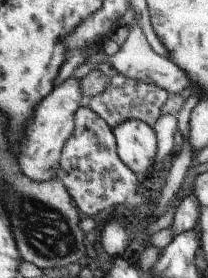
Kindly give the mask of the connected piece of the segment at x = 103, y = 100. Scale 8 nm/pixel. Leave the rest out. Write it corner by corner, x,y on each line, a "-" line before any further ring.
115,74
111,77
108,76
108,84
106,84
106,88
102,90
102,93
86,99
83,105
94,112
101,120
104,120
112,130
129,119
139,120
148,127
152,127
158,120
166,99
166,90
162,90
154,84
137,82
132,78
122,77
122,74

